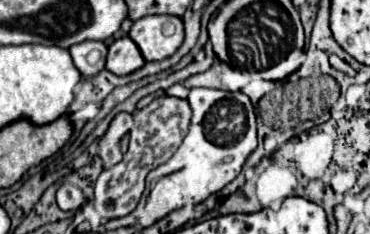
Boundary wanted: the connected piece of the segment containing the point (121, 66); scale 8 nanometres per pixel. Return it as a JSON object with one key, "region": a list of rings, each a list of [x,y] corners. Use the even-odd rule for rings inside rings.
{"region":[[[128,36],[118,38],[110,44],[108,58],[106,58],[106,70],[110,70],[112,74],[126,76],[126,74],[140,70],[144,64],[146,64],[146,60],[144,60],[142,52]]]}

